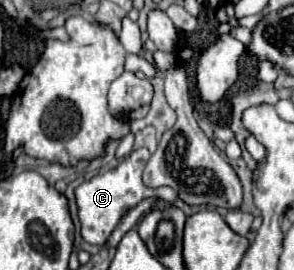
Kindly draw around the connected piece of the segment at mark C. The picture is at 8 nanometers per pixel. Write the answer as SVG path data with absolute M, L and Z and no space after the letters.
M146 147L132 151L126 159L122 159L118 163L118 167L100 173L96 177L92 177L90 181L84 181L78 189L76 189L76 203L78 203L78 217L80 217L80 233L82 239L90 245L104 245L108 241L108 237L112 235L112 231L116 229L116 225L120 223L120 219L132 209L136 207L142 199L148 197L158 197L164 199L166 203L174 203L178 199L176 191L172 191L170 187L160 187L160 189L150 189L142 183L142 171L146 161L150 159L150 151Z

